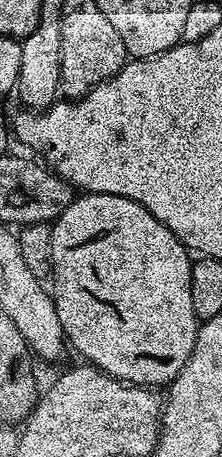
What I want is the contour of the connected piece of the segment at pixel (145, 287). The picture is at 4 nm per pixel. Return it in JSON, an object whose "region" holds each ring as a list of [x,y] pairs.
{"region":[[[83,193],[76,196],[75,201],[69,203],[69,207],[65,207],[63,214],[51,225],[51,234],[53,235],[53,259],[51,260],[49,281],[53,286],[57,319],[61,319],[63,335],[68,346],[72,350],[76,349],[83,356],[80,358],[86,364],[95,365],[111,377],[127,382],[128,385],[170,386],[181,371],[181,367],[185,367],[189,355],[193,355],[193,347],[201,324],[193,311],[193,295],[189,295],[192,258],[189,256],[187,246],[179,242],[177,235],[173,235],[173,231],[169,231],[169,227],[165,227],[165,223],[161,223],[153,215],[149,215],[149,211],[145,211],[145,207],[141,207],[141,203],[137,203],[133,199],[125,199],[121,195],[105,195],[104,193]]]}

